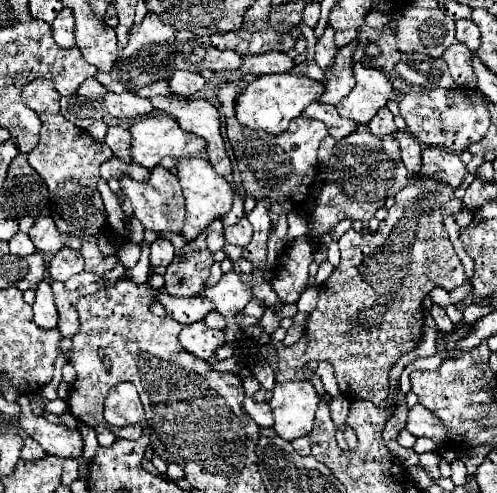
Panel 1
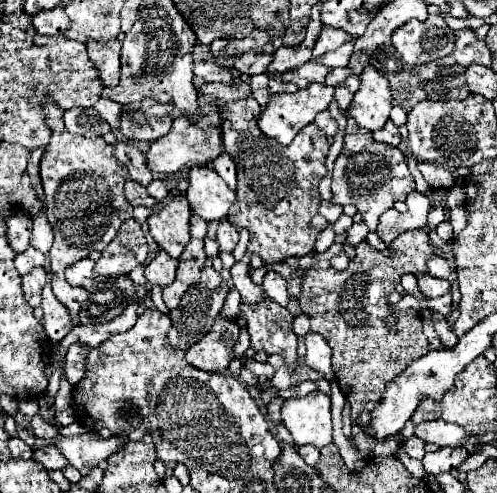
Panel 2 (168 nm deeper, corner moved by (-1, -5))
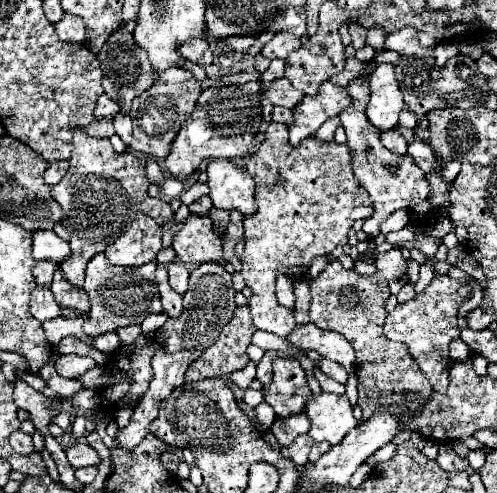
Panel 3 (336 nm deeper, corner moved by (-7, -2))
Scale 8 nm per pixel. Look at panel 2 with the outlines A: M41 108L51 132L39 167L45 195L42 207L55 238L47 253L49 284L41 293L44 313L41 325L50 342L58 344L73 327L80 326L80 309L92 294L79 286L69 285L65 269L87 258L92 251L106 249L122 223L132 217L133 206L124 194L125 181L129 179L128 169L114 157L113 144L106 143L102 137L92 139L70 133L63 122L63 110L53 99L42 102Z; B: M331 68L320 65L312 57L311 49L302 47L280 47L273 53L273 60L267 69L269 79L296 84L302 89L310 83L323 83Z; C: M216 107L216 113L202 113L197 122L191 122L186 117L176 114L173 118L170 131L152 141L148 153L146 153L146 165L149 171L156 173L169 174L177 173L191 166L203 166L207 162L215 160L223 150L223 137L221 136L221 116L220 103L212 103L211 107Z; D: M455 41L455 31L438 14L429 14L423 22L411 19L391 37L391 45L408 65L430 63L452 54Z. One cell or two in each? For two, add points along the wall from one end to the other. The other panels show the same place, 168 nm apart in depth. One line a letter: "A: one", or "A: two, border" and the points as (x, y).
A: two, border (49, 283), (53, 295), (67, 310), (73, 326)
B: two, border (313, 58), (310, 58), (300, 66), (282, 72), (267, 73)
C: one
D: one

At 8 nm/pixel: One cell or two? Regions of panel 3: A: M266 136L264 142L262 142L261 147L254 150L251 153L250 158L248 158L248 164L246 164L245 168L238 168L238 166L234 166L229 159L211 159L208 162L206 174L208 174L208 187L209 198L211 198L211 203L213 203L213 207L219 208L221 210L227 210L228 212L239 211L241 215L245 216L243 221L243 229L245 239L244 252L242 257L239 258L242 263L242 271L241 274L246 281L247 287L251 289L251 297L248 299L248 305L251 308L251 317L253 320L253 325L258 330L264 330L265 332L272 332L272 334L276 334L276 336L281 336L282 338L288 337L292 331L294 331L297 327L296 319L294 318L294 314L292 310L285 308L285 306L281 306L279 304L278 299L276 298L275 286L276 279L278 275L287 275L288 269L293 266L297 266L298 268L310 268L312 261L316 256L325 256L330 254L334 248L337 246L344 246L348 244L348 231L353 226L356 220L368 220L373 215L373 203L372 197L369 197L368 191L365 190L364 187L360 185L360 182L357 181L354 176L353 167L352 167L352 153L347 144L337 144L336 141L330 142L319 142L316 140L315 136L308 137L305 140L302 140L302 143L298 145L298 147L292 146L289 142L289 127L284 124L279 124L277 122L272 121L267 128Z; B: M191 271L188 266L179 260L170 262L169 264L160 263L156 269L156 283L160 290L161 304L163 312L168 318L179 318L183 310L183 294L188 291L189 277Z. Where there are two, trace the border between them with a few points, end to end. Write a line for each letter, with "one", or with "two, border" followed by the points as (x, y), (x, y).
A: two, border (246, 168), (255, 183), (254, 201), (256, 208), (253, 213), (245, 216)
B: two, border (165, 265), (168, 284), (182, 295)

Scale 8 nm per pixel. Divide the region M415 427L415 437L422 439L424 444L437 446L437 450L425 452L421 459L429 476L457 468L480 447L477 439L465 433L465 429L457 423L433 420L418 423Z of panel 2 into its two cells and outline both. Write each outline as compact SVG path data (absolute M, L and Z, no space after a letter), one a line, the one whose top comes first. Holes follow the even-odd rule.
M433 420L418 423L415 427L415 437L422 439L424 444L435 444L437 448L462 446L469 449L470 454L480 447L477 439L465 433L465 429L457 423Z
M446 446L433 452L425 452L421 461L427 475L438 476L457 468L470 455L466 447Z

